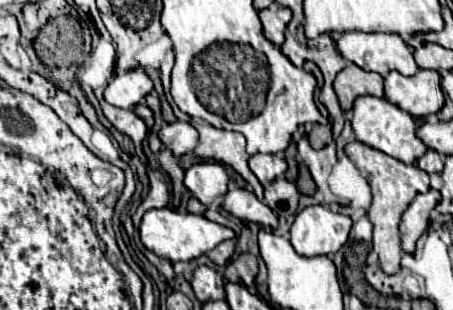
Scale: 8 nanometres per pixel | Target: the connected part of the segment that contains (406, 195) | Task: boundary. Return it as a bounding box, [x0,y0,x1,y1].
[345,140,430,274]

